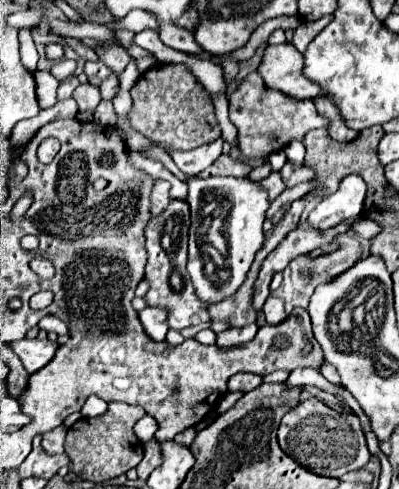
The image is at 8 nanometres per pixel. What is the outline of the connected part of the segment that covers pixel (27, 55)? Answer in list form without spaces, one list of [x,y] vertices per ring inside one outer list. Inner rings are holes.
[[[31,30],[19,31],[20,58],[22,64],[30,71],[36,71],[39,55],[32,39]]]

